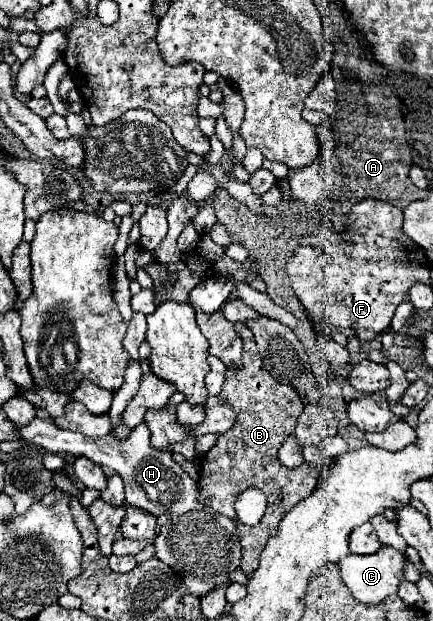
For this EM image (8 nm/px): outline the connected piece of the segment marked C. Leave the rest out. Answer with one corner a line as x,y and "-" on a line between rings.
383,546
379,552
369,554
369,556
355,556
349,554
347,558
343,558
339,562
339,570
341,570
341,578
345,582
345,586
351,590
351,594
363,602
363,604
379,604
383,602
387,596
397,594
399,584
405,580
403,570
405,570
405,556
403,552

